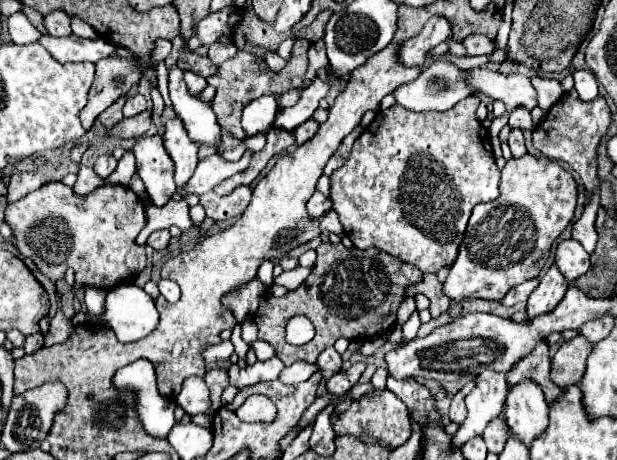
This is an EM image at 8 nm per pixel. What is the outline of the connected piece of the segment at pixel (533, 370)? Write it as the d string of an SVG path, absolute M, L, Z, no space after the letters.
M542 340L540 344L534 346L534 352L526 354L522 360L518 360L518 364L514 364L514 368L506 374L506 384L508 384L508 390L512 386L516 386L520 380L528 378L532 382L536 382L542 392L544 392L544 398L546 402L550 404L550 400L558 400L558 396L562 396L562 388L554 386L550 376L548 376L548 370L550 370L550 364L548 364L548 344L546 340Z

